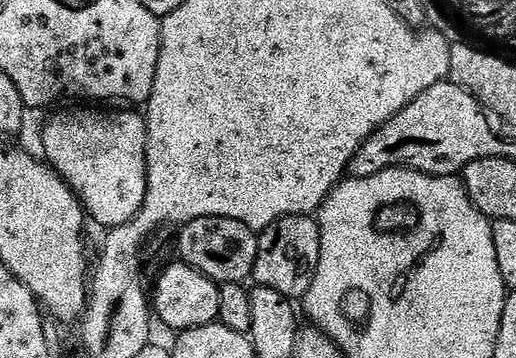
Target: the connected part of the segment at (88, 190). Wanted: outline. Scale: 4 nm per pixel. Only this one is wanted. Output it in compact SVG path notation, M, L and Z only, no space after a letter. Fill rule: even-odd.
M84 108L88 110L68 110L65 114L56 114L44 126L44 135L41 136L40 142L44 145L43 157L49 166L56 171L59 178L66 183L72 191L76 193L76 198L84 207L85 215L89 219L92 218L98 225L103 228L111 228L114 226L122 226L134 220L134 216L138 216L138 212L142 208L142 200L146 198L146 136L148 135L148 123L143 113L137 112L132 108Z

